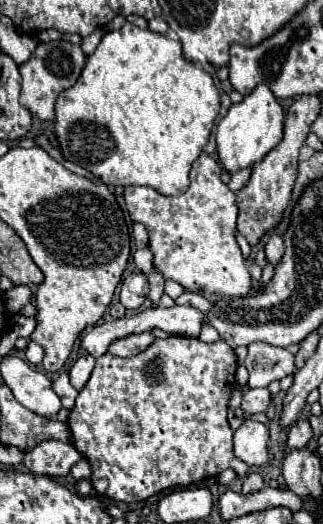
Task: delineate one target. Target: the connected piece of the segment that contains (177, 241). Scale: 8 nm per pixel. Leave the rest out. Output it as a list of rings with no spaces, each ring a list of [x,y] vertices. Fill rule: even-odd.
[[[201,153],[191,167],[191,185],[185,193],[165,197],[151,187],[125,187],[123,197],[131,221],[147,227],[153,267],[165,279],[173,279],[187,291],[203,295],[245,297],[251,291],[251,275],[235,239],[239,209],[235,193],[229,191],[219,175],[221,163]]]

